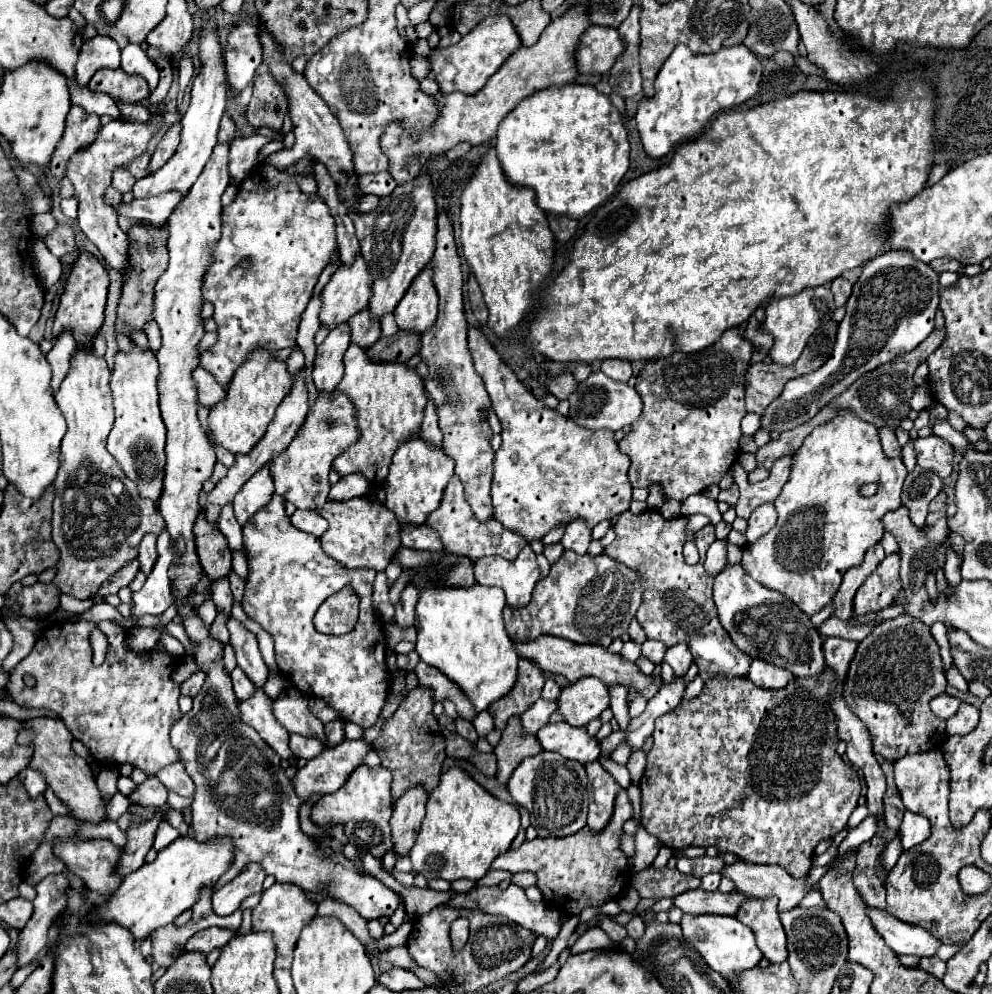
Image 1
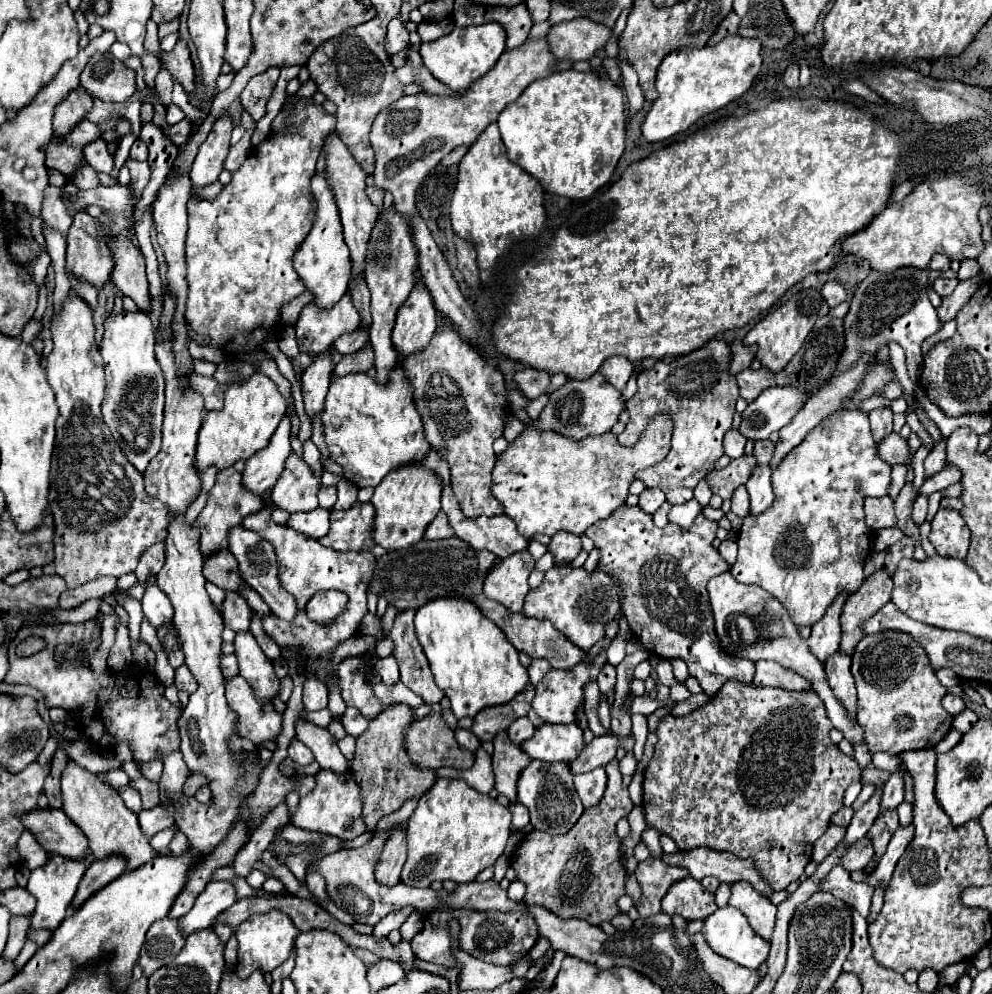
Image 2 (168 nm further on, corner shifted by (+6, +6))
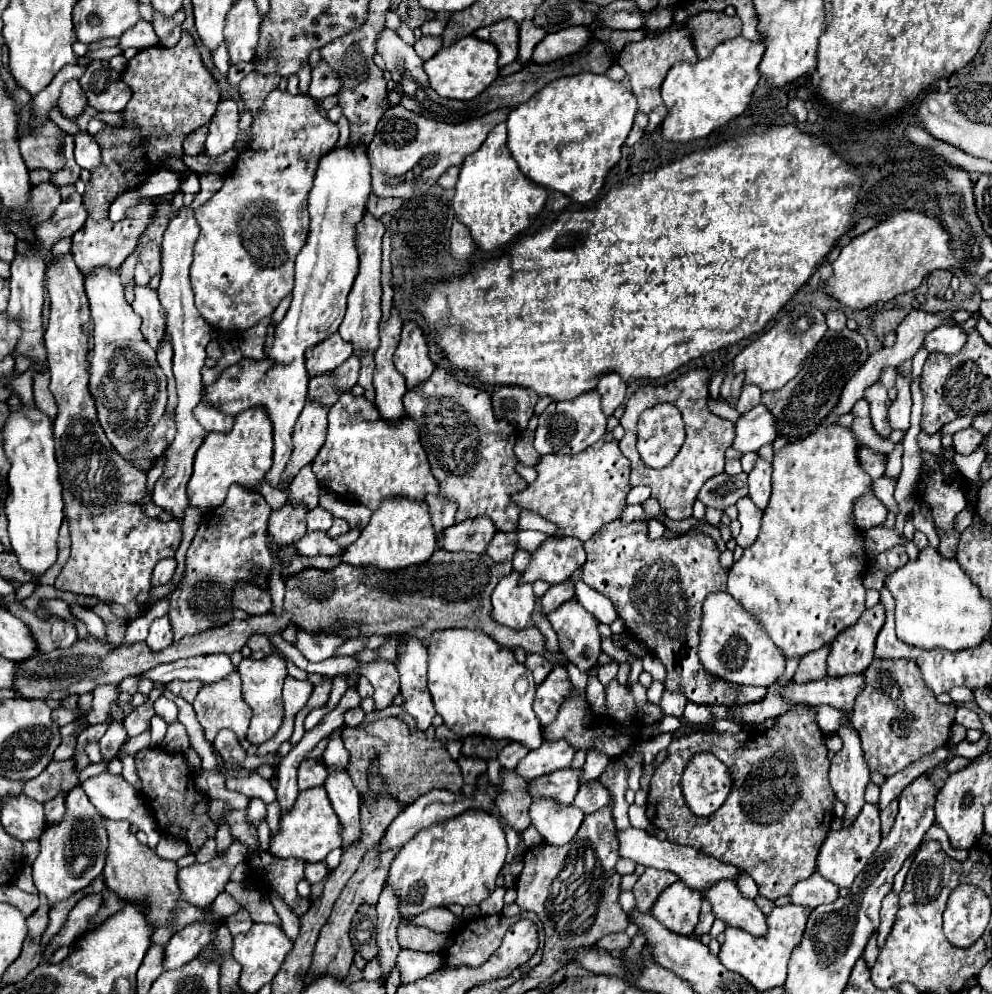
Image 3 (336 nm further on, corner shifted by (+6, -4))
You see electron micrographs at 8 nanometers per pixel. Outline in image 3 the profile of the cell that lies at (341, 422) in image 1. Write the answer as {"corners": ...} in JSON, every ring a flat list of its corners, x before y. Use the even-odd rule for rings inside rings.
{"corners":[[287,503,283,509,273,511,269,519,271,543,275,543,279,549,293,547,295,539,305,535,305,517,307,517,305,505]]}

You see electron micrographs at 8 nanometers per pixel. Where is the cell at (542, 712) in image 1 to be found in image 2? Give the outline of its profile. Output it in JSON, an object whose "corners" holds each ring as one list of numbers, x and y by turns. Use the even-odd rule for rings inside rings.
{"corners":[[519,717,517,721,513,721,513,725,509,725,507,731,509,731,511,741,517,743,517,745,521,745,525,739,533,737,535,727,533,727,533,723,529,721,529,717]]}

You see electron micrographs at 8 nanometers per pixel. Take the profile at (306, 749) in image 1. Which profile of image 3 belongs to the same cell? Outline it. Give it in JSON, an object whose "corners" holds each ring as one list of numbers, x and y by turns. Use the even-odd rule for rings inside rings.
{"corners":[[307,759,299,765,299,777,297,777,297,787,299,791,311,789,311,787,321,787,327,779,327,769,321,761]]}

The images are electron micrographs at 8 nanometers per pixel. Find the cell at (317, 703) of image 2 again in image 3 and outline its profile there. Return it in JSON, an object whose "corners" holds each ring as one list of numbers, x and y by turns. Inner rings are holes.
{"corners":[[361,707,350,709,344,715,345,726,356,727,363,721,364,717,365,717,365,713,361,709]]}

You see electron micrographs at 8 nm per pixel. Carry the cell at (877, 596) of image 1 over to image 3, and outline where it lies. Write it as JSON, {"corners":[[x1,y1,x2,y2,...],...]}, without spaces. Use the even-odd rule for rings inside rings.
{"corners":[[875,605,863,611,861,619,845,629,833,643,827,657,827,675,843,677,851,673,863,673,873,661,875,637,885,621,885,609]]}

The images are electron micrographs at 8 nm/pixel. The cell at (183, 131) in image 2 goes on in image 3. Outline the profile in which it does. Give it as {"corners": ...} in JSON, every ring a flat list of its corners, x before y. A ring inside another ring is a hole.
{"corners":[[199,127,197,131,193,131,191,135,185,137,183,153,185,155,199,155,199,153,203,153,205,139,207,139,207,127]]}

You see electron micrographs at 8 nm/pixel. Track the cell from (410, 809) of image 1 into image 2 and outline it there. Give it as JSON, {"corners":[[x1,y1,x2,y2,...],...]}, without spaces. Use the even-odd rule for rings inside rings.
{"corners":[[397,823,385,843,381,861,375,867,375,879,383,885,397,885,407,855,407,825]]}

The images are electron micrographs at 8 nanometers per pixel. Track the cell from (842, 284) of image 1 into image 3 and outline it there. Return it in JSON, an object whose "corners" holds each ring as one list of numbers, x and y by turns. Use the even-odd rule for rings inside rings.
{"corners":[[835,309,835,311,829,311,825,317,827,317,827,325,829,325,829,329,833,329,833,331,841,331,841,329,845,329,845,321,847,321,847,317,845,317,843,311]]}

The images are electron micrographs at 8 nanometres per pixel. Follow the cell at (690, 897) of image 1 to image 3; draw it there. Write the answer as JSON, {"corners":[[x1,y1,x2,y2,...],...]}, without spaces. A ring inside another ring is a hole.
{"corners":[[677,881,657,897,657,903,651,907,651,913,669,931,689,937,693,935,693,929,699,921,699,909,701,893]]}

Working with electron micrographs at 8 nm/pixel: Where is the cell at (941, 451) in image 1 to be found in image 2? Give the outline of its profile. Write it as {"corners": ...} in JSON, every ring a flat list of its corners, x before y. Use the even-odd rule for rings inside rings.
{"corners":[[891,433,885,437,885,441,881,441,877,445,879,455,889,463,889,465,897,465,897,463,905,463,911,465,913,463,913,453,909,451,909,443,907,439,903,439,899,433]]}

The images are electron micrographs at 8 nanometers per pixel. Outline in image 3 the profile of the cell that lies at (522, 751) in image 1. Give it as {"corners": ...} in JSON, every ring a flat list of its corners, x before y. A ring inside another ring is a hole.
{"corners":[[503,769,503,783,499,785,501,793,495,805,501,815,501,821,517,833,523,833,531,825,529,819,531,797,525,793,525,787,527,787,525,779,521,779,515,771]]}

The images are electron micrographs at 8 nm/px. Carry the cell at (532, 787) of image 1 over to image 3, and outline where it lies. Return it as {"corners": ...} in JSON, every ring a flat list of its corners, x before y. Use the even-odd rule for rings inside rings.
{"corners":[[533,799,529,809,533,827,551,845,569,843,583,823,583,813,573,805,559,805,551,799]]}

